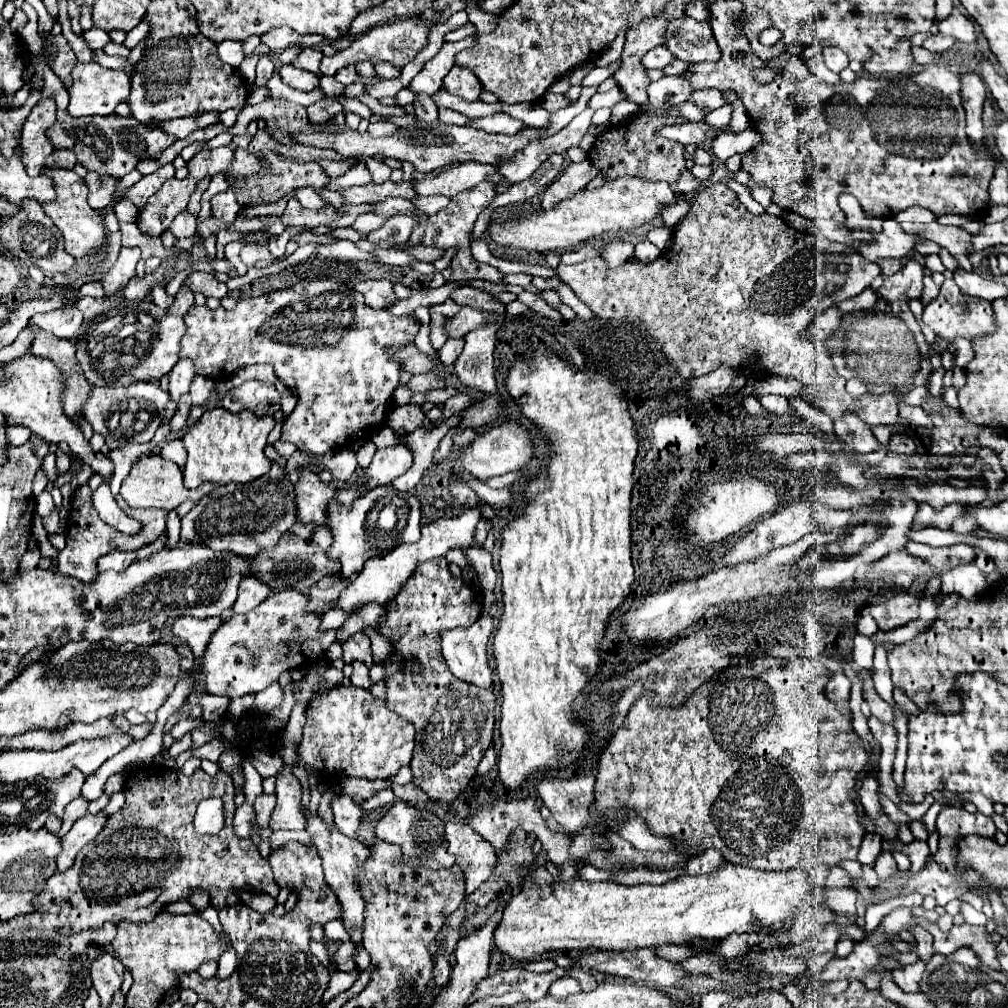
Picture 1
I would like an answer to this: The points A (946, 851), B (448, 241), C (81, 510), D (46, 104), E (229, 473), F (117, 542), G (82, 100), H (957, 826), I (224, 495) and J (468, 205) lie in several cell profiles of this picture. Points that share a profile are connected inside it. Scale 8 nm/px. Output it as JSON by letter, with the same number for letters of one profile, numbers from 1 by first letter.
{"A":1,"B":2,"C":3,"D":4,"E":5,"F":3,"G":6,"H":1,"I":7,"J":2}

